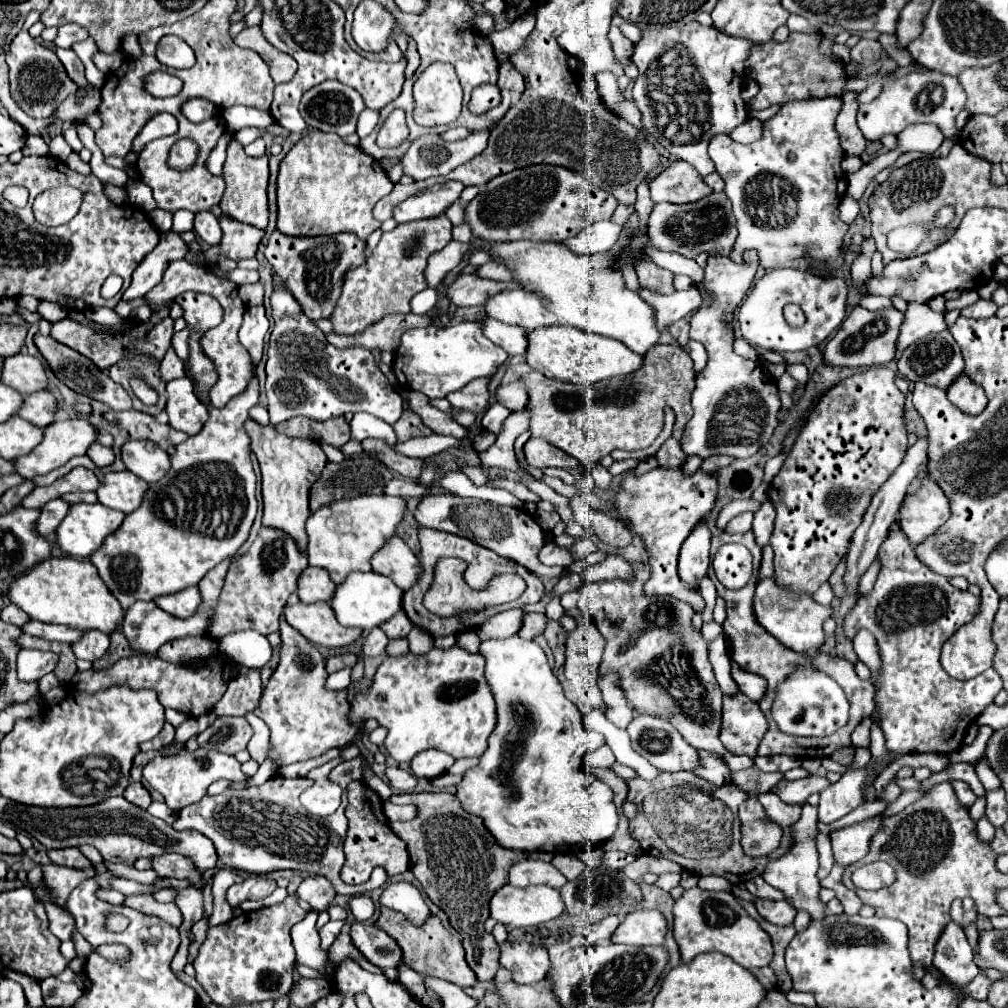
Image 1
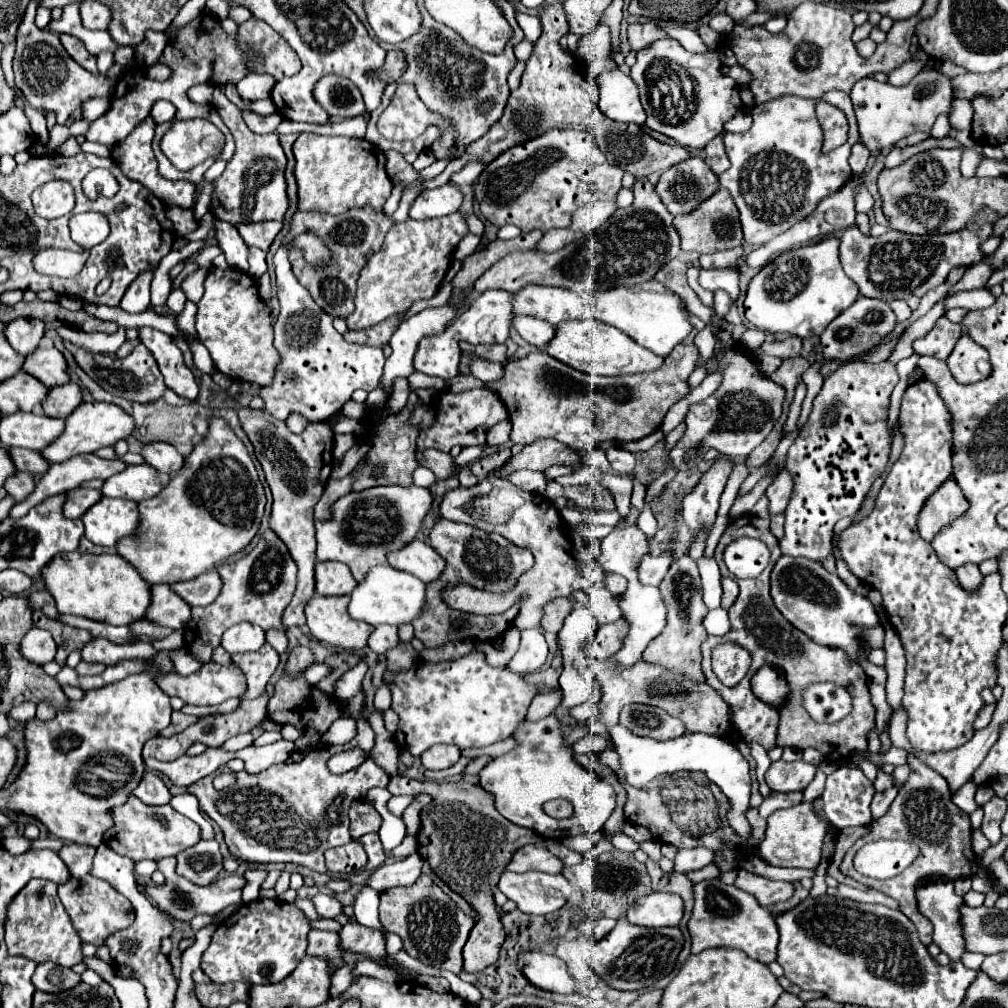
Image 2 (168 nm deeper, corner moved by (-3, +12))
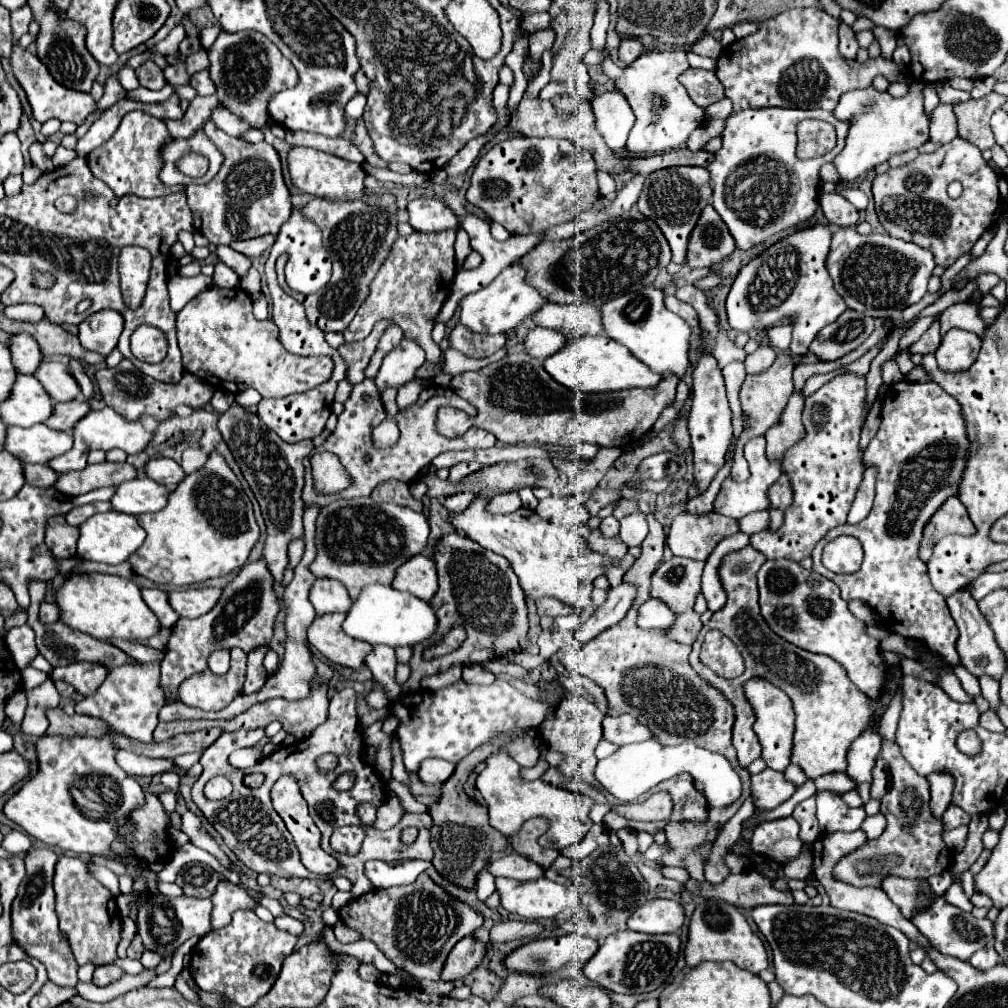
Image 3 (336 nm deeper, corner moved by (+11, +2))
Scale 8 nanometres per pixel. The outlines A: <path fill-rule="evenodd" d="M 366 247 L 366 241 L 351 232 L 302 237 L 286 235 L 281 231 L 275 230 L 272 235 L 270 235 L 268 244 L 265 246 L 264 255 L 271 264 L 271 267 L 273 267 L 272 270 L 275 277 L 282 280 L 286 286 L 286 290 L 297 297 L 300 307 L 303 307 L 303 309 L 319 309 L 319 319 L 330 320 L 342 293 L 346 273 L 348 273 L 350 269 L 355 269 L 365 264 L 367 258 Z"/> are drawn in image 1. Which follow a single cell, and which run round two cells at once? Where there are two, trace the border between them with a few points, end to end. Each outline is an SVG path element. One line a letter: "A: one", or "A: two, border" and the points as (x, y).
A: one

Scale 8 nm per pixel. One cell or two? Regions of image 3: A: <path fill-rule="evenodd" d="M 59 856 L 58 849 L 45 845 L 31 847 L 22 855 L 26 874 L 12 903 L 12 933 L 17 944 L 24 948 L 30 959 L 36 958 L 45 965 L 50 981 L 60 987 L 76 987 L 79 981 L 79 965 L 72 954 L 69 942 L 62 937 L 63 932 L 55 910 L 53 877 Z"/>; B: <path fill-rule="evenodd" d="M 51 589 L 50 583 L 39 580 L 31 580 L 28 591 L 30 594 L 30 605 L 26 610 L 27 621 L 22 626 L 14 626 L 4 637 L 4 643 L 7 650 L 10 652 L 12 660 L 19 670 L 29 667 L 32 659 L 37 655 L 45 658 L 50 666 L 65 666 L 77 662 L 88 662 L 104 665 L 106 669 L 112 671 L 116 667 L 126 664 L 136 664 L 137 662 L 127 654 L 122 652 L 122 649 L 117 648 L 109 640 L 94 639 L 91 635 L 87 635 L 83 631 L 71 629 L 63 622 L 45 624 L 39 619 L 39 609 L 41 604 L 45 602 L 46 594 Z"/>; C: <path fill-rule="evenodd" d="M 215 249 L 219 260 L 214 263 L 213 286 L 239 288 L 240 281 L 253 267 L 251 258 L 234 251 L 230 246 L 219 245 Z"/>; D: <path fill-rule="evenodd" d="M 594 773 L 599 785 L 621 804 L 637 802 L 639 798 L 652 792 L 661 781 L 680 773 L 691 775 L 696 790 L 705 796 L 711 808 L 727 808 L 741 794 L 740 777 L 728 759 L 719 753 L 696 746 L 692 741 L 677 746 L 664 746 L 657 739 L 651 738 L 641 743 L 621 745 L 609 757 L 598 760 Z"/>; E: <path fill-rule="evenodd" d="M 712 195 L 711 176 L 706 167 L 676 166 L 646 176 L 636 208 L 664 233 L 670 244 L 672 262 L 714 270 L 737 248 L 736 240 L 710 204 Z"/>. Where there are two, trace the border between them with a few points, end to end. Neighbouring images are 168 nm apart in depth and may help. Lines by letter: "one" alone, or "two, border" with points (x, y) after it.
A: one
B: two, border (26, 624), (33, 631), (34, 644), (38, 653)
C: two, border (219, 260), (231, 268), (240, 280)
D: one
E: two, border (709, 204), (701, 211), (695, 227), (688, 237), (685, 262)

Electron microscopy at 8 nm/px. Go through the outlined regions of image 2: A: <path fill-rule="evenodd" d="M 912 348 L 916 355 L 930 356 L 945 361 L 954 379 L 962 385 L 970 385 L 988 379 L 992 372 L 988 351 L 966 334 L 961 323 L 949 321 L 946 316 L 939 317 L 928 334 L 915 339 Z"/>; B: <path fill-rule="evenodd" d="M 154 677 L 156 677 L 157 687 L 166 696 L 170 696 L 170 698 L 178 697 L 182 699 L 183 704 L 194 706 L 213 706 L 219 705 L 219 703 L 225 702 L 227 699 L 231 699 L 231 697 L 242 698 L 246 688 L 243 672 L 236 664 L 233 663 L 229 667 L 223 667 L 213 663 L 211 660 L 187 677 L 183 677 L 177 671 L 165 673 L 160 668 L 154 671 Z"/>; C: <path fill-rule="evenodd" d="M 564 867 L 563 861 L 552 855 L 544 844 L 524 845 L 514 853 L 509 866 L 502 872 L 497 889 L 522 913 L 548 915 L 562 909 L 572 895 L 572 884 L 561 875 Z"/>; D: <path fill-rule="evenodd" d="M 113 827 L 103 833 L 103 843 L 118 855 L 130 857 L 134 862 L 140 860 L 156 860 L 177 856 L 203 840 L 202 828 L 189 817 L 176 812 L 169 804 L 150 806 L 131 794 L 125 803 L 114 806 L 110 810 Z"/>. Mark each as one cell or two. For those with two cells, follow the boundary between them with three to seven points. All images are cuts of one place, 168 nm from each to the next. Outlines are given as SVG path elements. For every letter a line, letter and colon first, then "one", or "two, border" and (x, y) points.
A: two, border (964, 331), (955, 342), (945, 361)
B: one
C: two, border (506, 870), (513, 872), (537, 870), (560, 874)
D: one

